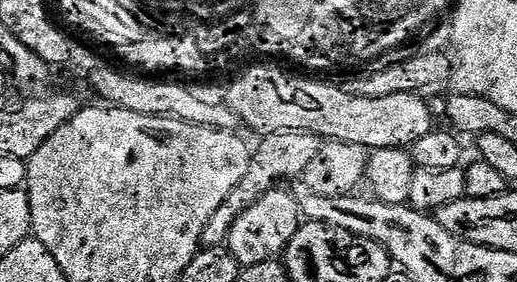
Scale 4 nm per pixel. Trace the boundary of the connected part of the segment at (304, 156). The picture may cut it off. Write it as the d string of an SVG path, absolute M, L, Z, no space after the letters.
M283 131L262 137L258 148L254 149L250 157L247 174L235 186L231 194L216 210L215 215L208 221L204 229L202 245L207 248L222 247L227 241L231 228L239 217L249 206L256 203L265 193L274 189L281 180L289 178L298 179L310 162L317 158L325 149L325 140L318 134L297 131Z

